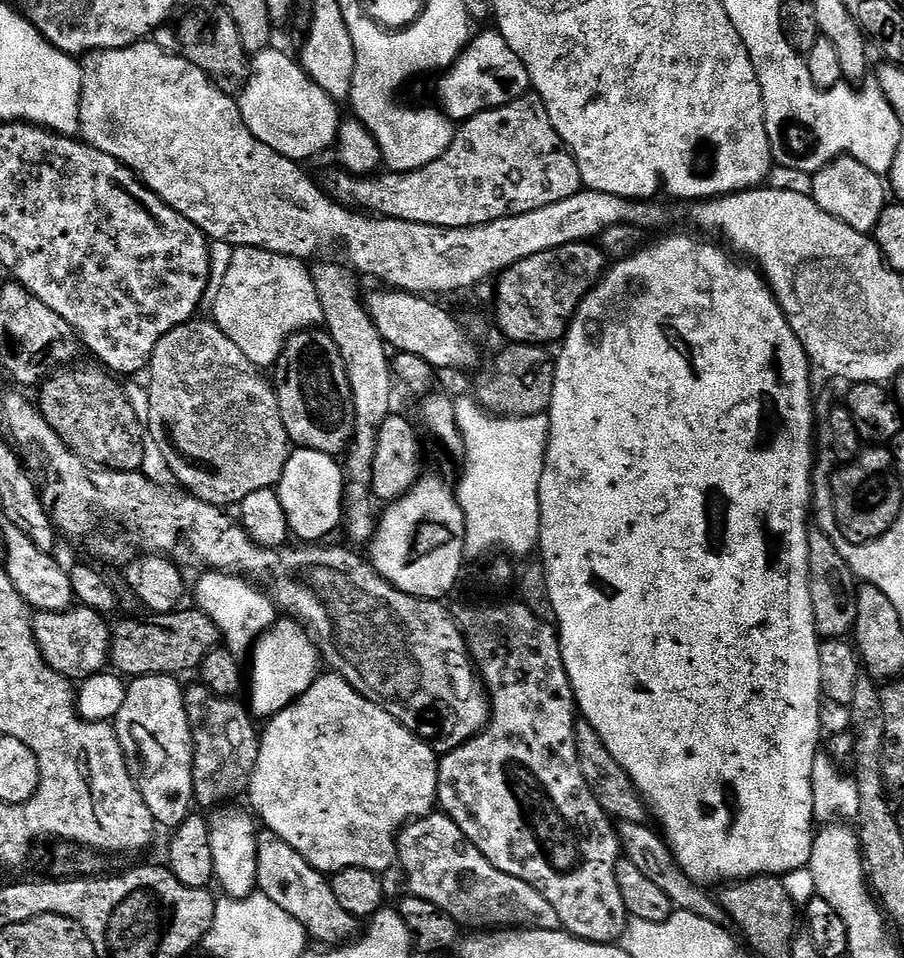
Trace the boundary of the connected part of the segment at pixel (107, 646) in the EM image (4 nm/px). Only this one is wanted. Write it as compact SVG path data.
M73 606L64 612L36 612L32 629L44 661L54 671L73 682L83 682L105 671L110 664L112 628L105 617L93 609Z

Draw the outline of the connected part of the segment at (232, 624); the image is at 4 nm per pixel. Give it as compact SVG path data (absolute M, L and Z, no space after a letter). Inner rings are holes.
M215 570L201 573L200 581L196 584L195 607L206 613L214 626L218 626L223 647L229 648L238 658L247 657L260 635L278 619L278 609L271 595L239 574Z

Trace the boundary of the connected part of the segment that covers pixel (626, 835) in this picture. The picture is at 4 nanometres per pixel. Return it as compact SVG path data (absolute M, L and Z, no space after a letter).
M621 820L618 824L618 835L623 859L634 862L634 866L643 876L650 878L650 882L654 882L654 886L659 886L662 889L662 894L666 894L666 898L670 898L673 909L698 914L698 918L706 918L706 922L711 924L727 925L729 923L730 918L724 913L719 899L713 893L711 896L708 893L711 891L707 887L695 884L681 871L672 852L668 849L667 841L651 823L639 824L638 822Z

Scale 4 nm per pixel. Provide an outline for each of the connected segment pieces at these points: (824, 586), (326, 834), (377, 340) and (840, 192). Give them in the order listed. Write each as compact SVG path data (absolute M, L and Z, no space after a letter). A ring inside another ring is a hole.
M812 530L808 534L808 585L810 606L814 606L816 635L824 640L847 637L856 627L858 581L853 576L846 558L838 554L835 539L824 530Z
M321 674L316 677L316 681L286 710L282 710L278 715L271 717L267 721L268 725L263 725L260 733L260 749L258 750L258 762L254 766L254 774L248 783L246 800L249 800L251 811L258 817L259 823L267 831L273 832L287 846L293 847L298 854L302 854L305 864L314 866L318 872L331 874L341 872L347 868L361 868L381 874L387 873L386 870L391 864L397 863L396 837L407 824L413 820L420 820L423 816L432 815L437 807L438 801L438 770L440 761L438 754L433 750L431 743L427 739L419 740L417 733L411 728L402 726L382 706L370 702L354 686L350 686L341 676L335 674Z
M313 263L311 270L314 286L318 290L318 298L322 302L323 327L330 334L330 338L334 338L334 346L338 346L338 354L342 354L342 362L350 378L350 390L354 398L356 414L356 433L352 435L352 442L348 445L346 453L348 459L348 464L346 460L346 511L342 528L343 531L348 531L353 545L367 545L375 536L378 523L378 512L372 509L374 446L382 422L386 422L386 418L394 412L392 408L394 373L390 349L384 343L382 334L378 334L378 326L374 326L370 318L365 301L362 299L362 292L360 296L360 288L356 285L357 277L343 263L340 264Z
M839 156L817 170L811 180L812 200L818 206L822 206L822 210L826 210L826 214L846 222L846 226L859 232L875 233L878 218L886 206L886 199L884 200L885 177L874 174L874 170L870 170L870 166L862 166L862 162L858 162L854 158Z

